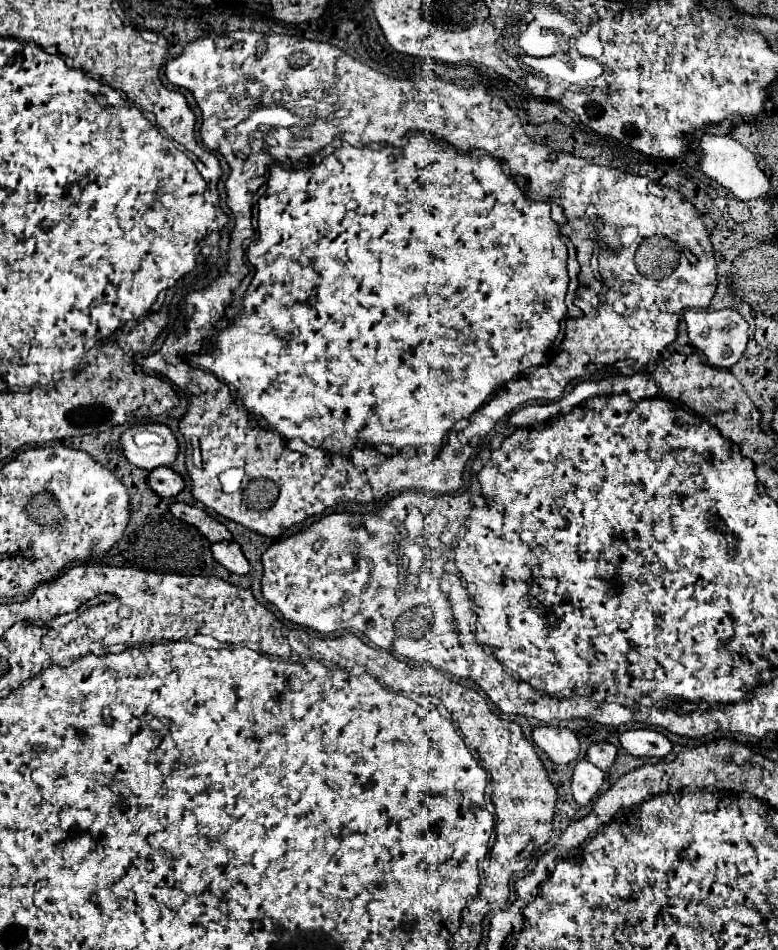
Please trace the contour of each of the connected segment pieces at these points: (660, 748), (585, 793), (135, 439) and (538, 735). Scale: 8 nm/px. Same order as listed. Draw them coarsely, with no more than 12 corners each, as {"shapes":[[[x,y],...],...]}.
{"shapes":[[[652,728],[626,730],[620,744],[640,758],[664,758],[672,742]],[[582,760],[574,768],[572,796],[586,806],[604,772]],[[166,424],[122,434],[124,456],[138,468],[170,466],[178,440]],[[538,726],[536,746],[554,764],[570,764],[580,752],[568,728]]]}

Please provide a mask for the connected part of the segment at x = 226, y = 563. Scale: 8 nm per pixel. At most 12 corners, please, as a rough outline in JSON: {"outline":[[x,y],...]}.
{"outline":[[236,542],[212,544],[212,554],[226,570],[246,576],[246,556]]}

